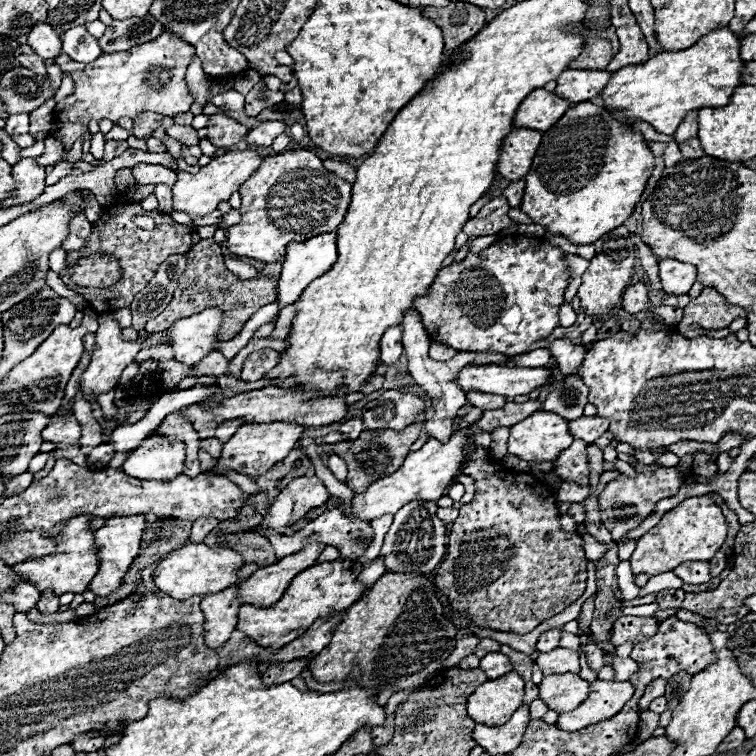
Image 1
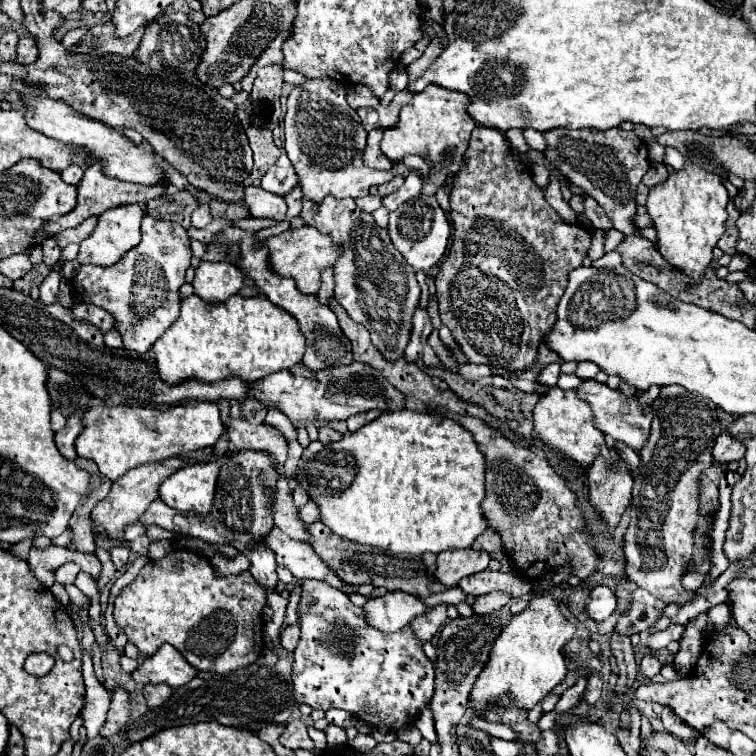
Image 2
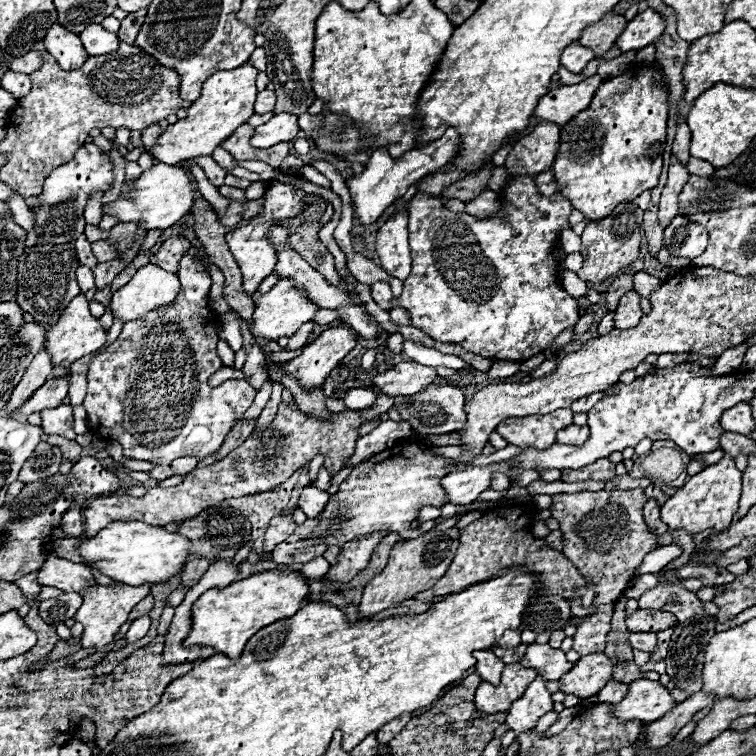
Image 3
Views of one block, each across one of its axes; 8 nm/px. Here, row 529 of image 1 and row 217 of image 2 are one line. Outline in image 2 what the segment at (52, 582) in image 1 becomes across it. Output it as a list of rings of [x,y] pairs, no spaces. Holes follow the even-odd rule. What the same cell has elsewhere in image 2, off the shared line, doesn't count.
[[[98,160],[98,162],[92,162],[90,166],[88,166],[88,170],[84,172],[84,178],[80,180],[80,184],[78,184],[78,204],[76,204],[76,208],[70,212],[70,214],[66,214],[64,218],[52,218],[52,226],[48,226],[48,236],[56,236],[56,234],[60,234],[62,230],[66,230],[66,228],[74,228],[74,226],[78,226],[80,222],[84,222],[86,218],[90,218],[90,216],[98,216],[98,214],[102,214],[104,210],[108,210],[108,208],[114,208],[114,206],[124,206],[124,204],[146,204],[148,200],[152,200],[152,198],[160,198],[160,196],[164,196],[166,194],[166,188],[168,188],[168,184],[166,182],[158,182],[158,184],[154,184],[154,186],[144,186],[144,184],[132,184],[132,182],[124,182],[124,180],[118,180],[118,178],[108,178],[108,176],[104,176],[104,172],[102,172],[102,162]]]

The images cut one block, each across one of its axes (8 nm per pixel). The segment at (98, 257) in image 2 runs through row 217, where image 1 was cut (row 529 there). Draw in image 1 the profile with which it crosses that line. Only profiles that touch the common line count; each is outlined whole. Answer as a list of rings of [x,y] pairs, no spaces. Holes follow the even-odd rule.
[[[132,516],[132,518],[106,518],[106,524],[96,532],[96,546],[100,550],[100,570],[96,578],[92,578],[88,590],[94,592],[96,596],[106,596],[116,592],[122,586],[122,580],[136,560],[140,552],[140,542],[142,542],[142,530],[146,528],[144,516]]]

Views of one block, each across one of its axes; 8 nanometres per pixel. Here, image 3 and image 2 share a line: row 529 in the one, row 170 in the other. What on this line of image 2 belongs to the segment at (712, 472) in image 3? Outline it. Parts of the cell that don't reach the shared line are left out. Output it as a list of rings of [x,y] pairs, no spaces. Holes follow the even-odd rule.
[[[688,162],[684,170],[670,170],[670,176],[662,184],[650,188],[646,208],[658,232],[656,248],[670,264],[678,266],[694,280],[700,280],[704,268],[712,262],[712,250],[724,234],[724,222],[728,218],[728,190],[724,186],[726,174],[726,168],[720,166],[716,166],[714,172],[706,172],[704,168],[696,168],[696,164]]]

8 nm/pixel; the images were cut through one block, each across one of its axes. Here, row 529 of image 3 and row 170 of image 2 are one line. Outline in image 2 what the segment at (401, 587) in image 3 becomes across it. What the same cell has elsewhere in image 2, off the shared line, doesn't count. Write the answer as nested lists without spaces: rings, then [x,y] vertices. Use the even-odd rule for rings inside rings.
[[[426,86],[422,92],[414,96],[414,100],[400,110],[400,120],[396,128],[384,130],[382,138],[382,152],[392,160],[400,162],[406,154],[416,156],[430,156],[432,164],[444,164],[450,174],[460,170],[462,156],[468,148],[470,132],[476,128],[474,118],[468,114],[468,100],[470,96],[464,92],[454,92],[442,86]]]

